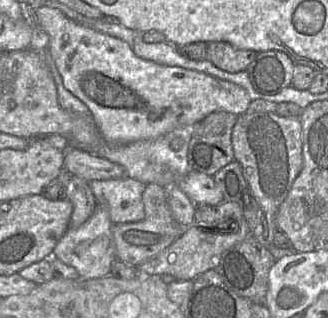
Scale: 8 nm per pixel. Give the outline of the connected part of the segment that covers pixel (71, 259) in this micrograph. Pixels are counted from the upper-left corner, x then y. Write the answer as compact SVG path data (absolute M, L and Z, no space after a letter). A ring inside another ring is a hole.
M97 204L91 217L78 228L68 228L53 249L52 256L75 268L81 279L97 279L110 275L116 257L112 221L105 206Z

